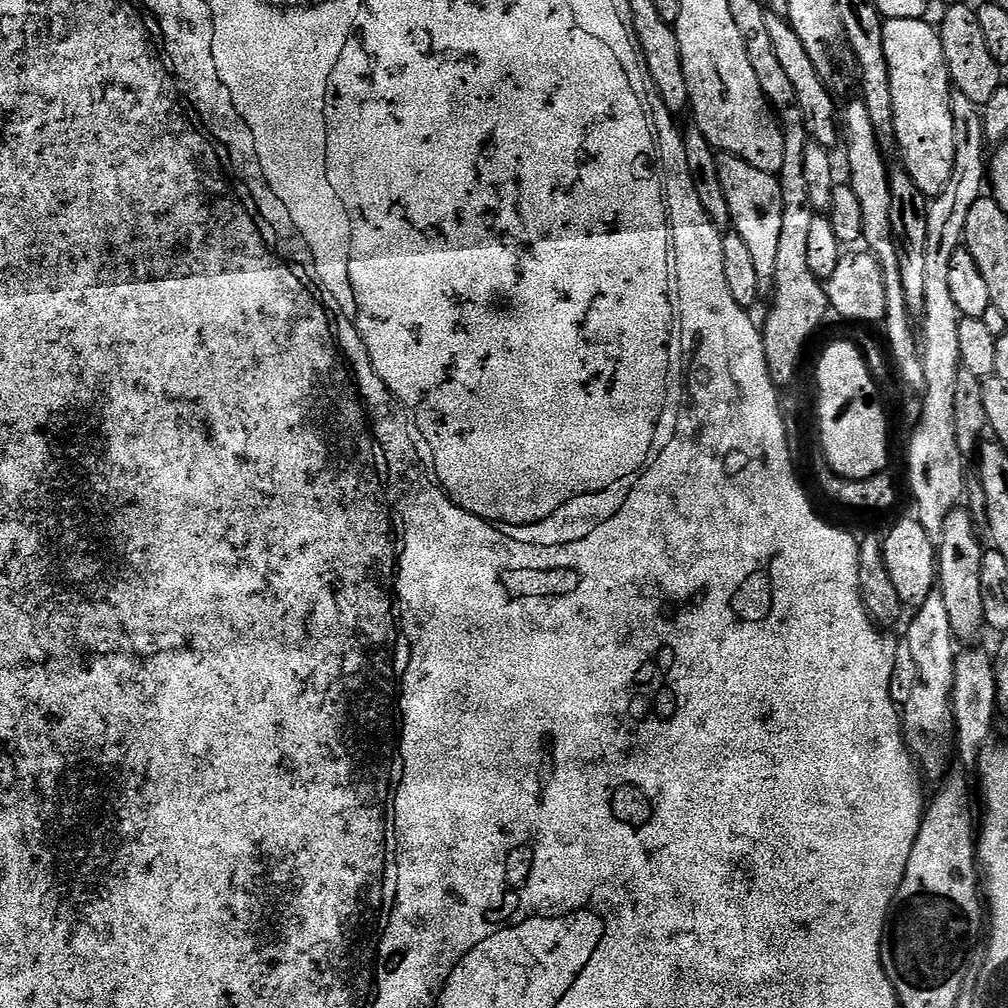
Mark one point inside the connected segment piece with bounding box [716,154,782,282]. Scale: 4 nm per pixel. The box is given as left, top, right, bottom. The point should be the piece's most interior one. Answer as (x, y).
(755, 198)

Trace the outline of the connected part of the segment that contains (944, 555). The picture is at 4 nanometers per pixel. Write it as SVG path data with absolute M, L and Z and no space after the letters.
M957 506L946 518L938 537L938 591L946 602L946 615L950 617L953 637L957 641L972 642L980 631L985 631L982 610L982 558L985 549L980 548L976 537L977 523L971 511Z

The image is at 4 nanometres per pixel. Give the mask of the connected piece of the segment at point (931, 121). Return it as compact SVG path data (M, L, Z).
M924 18L885 19L882 46L886 50L886 66L890 66L890 94L894 98L895 147L900 148L900 156L904 159L903 171L910 174L914 186L918 186L918 190L922 190L924 196L935 198L940 195L946 182L950 182L950 174L954 170L954 114L950 110L954 89L948 79L948 67L942 54L940 33L933 25L931 28L928 22Z

